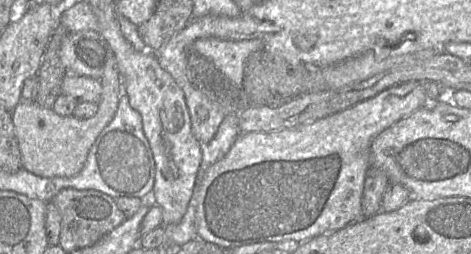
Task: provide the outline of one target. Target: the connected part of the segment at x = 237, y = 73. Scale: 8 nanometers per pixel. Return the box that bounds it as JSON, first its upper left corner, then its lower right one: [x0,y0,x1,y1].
[193,39,264,88]

